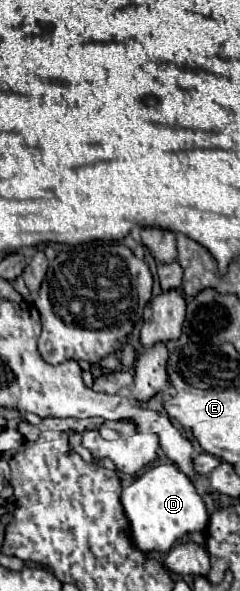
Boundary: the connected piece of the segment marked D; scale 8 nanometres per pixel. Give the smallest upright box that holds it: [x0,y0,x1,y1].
[121,464,209,552]

